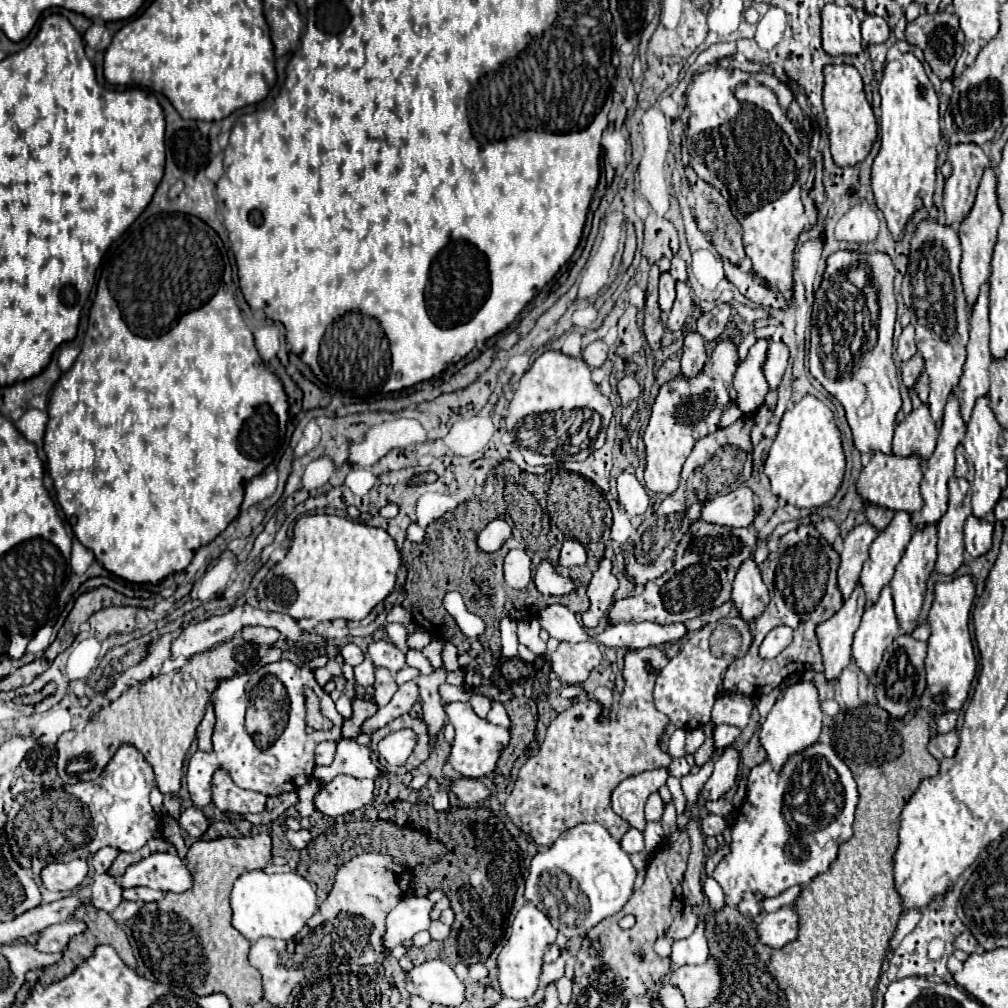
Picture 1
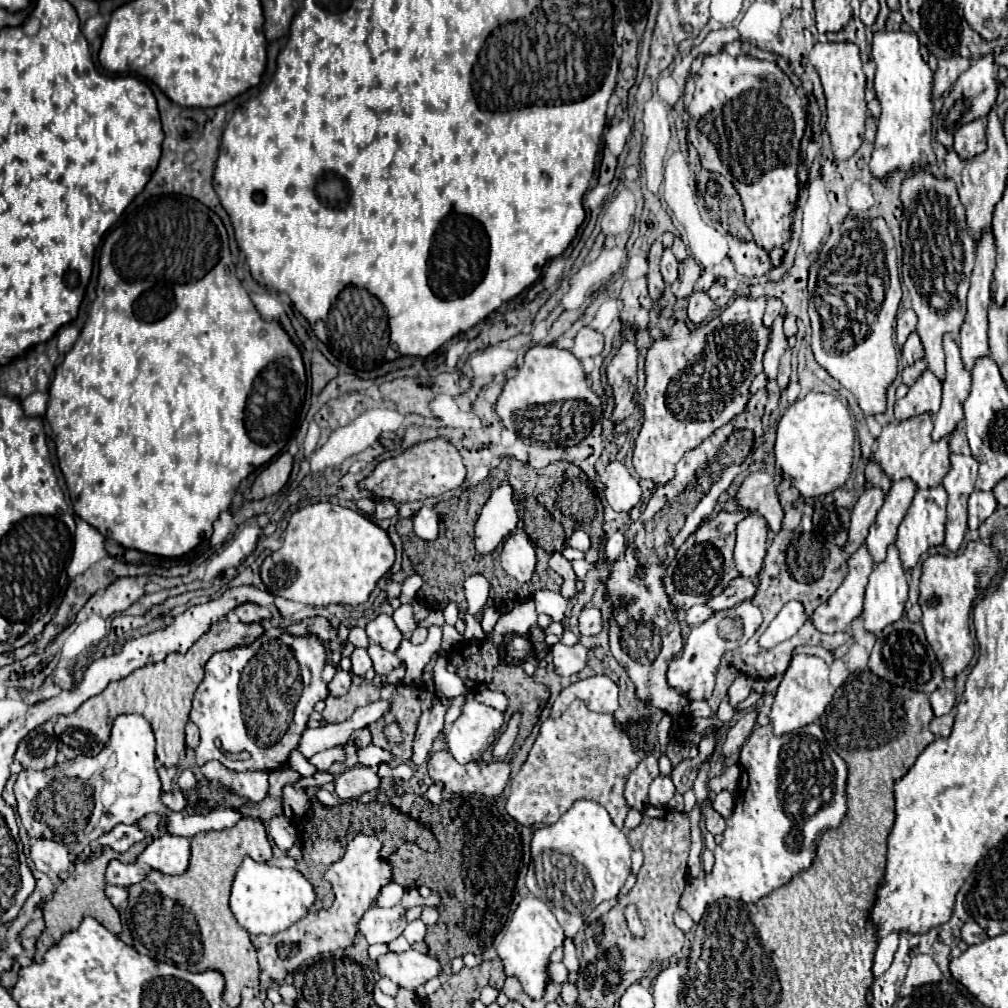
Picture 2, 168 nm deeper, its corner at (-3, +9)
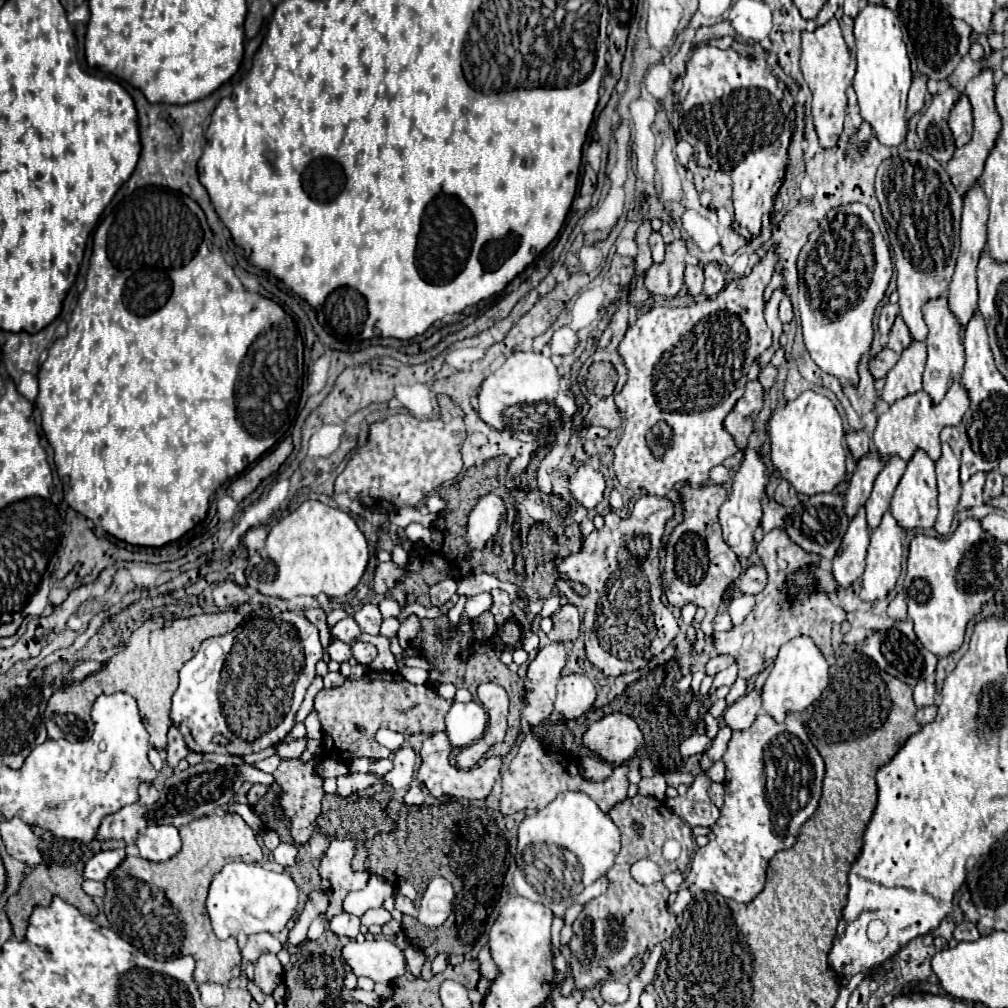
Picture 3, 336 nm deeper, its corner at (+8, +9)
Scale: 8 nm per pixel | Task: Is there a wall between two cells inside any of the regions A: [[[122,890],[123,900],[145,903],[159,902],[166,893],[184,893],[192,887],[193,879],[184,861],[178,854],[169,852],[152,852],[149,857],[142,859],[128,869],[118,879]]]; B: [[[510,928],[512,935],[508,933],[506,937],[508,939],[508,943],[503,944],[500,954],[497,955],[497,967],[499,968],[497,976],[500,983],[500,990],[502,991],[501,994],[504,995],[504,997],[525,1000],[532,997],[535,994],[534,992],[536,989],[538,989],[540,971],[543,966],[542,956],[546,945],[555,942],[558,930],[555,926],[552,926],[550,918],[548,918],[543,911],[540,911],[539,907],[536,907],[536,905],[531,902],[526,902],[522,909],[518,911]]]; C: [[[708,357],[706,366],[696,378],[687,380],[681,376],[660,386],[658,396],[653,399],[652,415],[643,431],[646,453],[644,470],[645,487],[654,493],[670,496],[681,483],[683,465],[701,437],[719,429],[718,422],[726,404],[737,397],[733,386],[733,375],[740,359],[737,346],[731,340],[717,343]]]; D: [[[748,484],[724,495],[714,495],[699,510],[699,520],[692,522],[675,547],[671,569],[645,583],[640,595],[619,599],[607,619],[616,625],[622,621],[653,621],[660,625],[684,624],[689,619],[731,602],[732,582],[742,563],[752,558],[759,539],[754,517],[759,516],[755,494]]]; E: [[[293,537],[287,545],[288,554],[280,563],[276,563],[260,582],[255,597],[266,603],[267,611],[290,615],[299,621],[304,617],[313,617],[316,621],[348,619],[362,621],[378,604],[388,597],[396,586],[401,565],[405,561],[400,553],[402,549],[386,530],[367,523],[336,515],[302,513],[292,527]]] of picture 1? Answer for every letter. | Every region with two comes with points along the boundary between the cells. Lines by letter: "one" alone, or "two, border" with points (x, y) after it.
A: two, border (122, 890), (133, 886), (148, 886), (160, 890), (164, 894)
B: one
C: one
D: two, border (699, 520), (735, 527), (755, 523)
E: one

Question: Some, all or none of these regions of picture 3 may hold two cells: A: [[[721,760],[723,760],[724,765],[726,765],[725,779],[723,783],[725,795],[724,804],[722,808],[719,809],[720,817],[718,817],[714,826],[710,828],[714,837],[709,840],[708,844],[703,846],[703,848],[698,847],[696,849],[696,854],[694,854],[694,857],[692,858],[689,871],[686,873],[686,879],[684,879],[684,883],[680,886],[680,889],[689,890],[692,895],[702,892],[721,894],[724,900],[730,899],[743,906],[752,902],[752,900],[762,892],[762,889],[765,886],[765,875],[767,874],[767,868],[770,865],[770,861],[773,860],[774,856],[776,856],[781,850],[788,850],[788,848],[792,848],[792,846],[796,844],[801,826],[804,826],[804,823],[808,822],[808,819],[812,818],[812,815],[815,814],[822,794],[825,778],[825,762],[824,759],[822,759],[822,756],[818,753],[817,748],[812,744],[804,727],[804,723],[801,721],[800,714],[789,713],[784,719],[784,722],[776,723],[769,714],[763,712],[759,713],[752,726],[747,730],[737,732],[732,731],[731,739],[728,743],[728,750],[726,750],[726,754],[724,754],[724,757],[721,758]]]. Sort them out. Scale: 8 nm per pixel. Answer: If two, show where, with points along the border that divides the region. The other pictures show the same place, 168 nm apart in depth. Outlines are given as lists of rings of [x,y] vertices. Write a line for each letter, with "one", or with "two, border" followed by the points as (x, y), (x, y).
A: one

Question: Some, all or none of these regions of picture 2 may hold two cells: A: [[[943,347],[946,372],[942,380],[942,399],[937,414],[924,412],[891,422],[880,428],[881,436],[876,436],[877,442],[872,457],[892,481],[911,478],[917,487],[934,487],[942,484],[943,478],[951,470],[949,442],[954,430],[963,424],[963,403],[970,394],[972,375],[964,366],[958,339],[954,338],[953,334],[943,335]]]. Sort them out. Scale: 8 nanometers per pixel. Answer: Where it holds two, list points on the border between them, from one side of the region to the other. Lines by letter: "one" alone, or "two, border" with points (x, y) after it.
A: two, border (934, 415), (931, 436), (939, 438), (949, 433), (951, 434)

